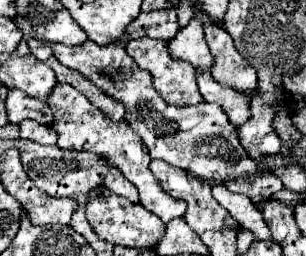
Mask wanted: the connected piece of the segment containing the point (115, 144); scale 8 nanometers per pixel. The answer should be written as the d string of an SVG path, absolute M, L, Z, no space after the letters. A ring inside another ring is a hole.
M57 83L51 89L51 95L47 97L47 105L51 107L51 111L55 115L55 121L51 127L59 135L57 145L61 149L91 151L91 153L99 155L101 159L105 159L109 167L119 169L123 173L123 177L139 189L141 205L145 209L149 209L151 213L155 213L163 223L169 223L171 219L185 215L187 203L173 199L159 187L159 181L155 179L155 175L149 169L151 157L149 157L147 147L143 147L143 141L139 139L139 135L125 121L111 121L97 107L93 107L91 101L83 93L79 93L75 87L71 87L67 83Z

